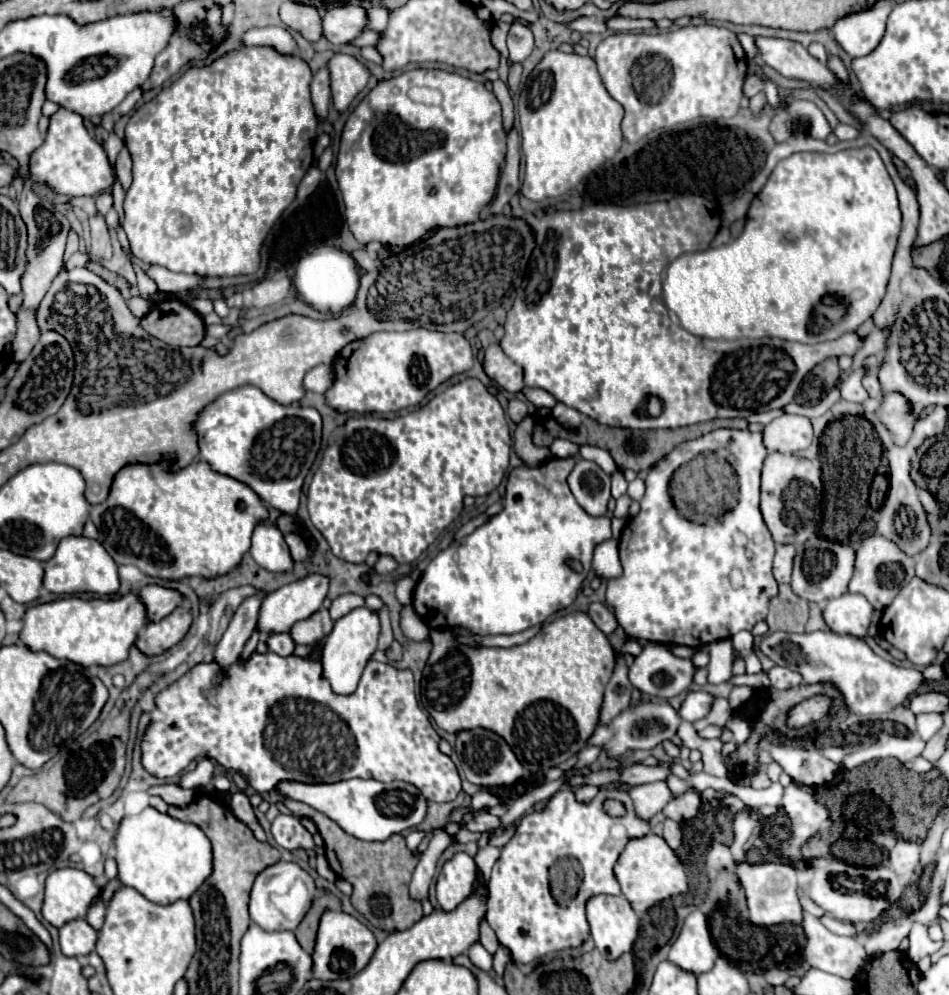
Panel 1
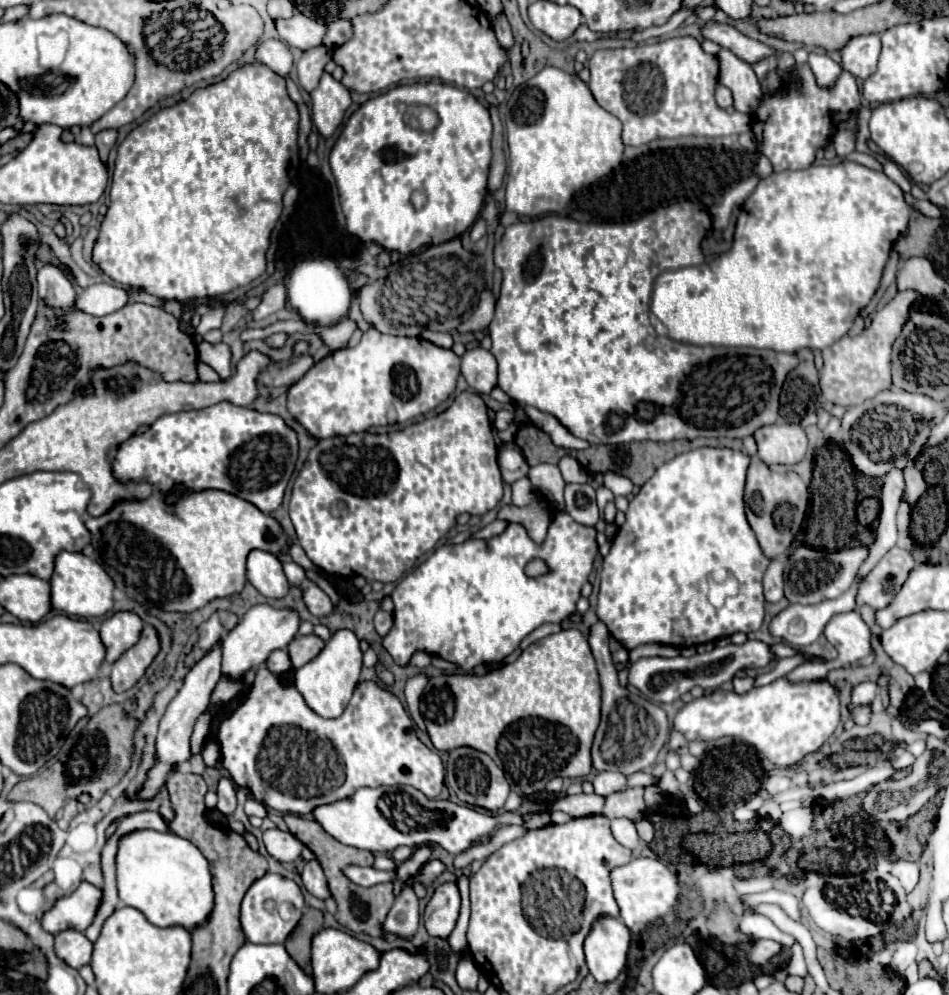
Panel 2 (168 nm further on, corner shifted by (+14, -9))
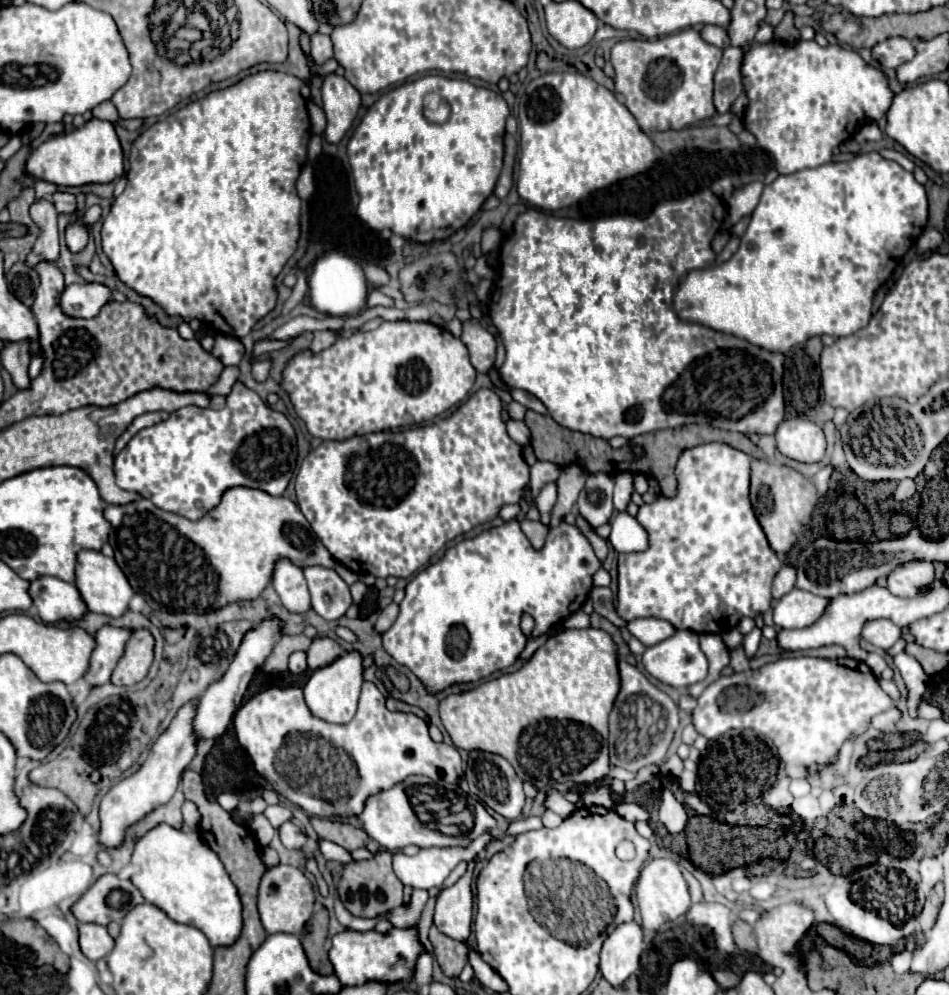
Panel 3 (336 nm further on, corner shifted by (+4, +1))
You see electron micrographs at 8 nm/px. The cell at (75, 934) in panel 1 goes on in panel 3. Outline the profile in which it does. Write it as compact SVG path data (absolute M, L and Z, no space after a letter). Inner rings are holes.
M80 924L80 950L90 960L106 958L108 952L114 948L114 940L108 934L106 926L100 924Z

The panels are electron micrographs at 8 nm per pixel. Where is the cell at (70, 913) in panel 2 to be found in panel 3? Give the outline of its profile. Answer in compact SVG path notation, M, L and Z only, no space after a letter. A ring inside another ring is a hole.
M104 874L74 902L70 912L74 914L74 918L78 922L94 922L94 924L106 926L112 920L120 922L130 908L134 908L136 904L142 904L142 902L144 902L144 898L142 898L140 890L136 890L136 886L130 880L120 880L116 874Z

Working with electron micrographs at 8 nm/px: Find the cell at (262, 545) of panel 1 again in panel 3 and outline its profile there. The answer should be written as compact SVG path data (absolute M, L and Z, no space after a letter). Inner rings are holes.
M286 558L276 560L274 574L272 574L272 586L278 592L282 604L290 612L306 612L310 608L310 596L308 596L302 568L292 564L290 560Z

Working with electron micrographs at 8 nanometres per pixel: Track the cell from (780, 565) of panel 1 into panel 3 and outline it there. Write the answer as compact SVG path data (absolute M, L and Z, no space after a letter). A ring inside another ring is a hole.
M784 564L784 566L780 568L780 572L776 574L776 578L774 578L772 596L774 596L776 600L782 598L784 594L788 594L788 592L794 588L794 582L796 582L796 570L794 570L794 566Z

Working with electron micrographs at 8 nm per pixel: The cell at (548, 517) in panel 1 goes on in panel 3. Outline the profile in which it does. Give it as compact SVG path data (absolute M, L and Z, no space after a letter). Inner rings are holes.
M518 520L504 522L502 526L484 530L484 536L478 534L476 538L462 540L462 542L450 546L450 548L442 554L442 558L440 558L438 562L434 562L434 564L430 564L428 568L420 570L420 572L408 582L408 586L406 586L406 596L404 596L404 600L400 602L400 614L398 614L396 622L390 626L390 630L386 630L386 632L382 634L384 648L386 648L386 652L388 652L398 664L410 668L410 670L424 682L424 686L426 686L430 692L440 692L442 688L446 688L446 686L450 686L450 684L454 684L454 682L476 682L476 680L480 680L480 678L484 678L484 676L488 676L488 674L492 674L492 672L496 672L496 670L502 670L502 668L512 666L512 664L518 660L522 648L526 646L526 634L524 634L522 628L520 628L520 620L522 620L524 614L530 614L530 616L534 618L534 622L536 622L536 624L534 624L534 630L532 630L532 636L542 636L548 628L552 628L554 624L560 624L566 616L570 616L570 614L574 614L576 610L580 610L582 604L584 604L586 598L588 598L590 588L592 588L592 576L594 576L594 572L596 572L600 566L602 566L602 564L600 564L600 560L596 558L596 554L594 554L590 542L588 542L586 536L584 536L576 526L572 526L572 524L560 522L556 528L552 528L552 530L548 532L548 538L546 538L544 548L542 548L542 550L534 550L534 548L530 546L528 538L522 534Z

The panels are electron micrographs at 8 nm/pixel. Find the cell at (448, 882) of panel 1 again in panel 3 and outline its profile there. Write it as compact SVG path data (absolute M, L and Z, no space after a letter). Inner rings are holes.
M472 866L450 888L444 888L436 900L434 924L454 940L466 942L472 920Z

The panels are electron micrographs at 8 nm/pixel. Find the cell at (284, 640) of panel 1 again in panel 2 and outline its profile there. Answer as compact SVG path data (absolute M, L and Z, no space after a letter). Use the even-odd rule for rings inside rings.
M274 650L268 660L266 660L266 668L272 672L272 674L282 674L286 670L290 670L290 656L286 650Z

